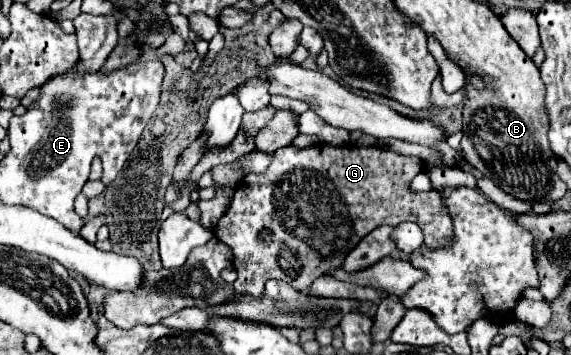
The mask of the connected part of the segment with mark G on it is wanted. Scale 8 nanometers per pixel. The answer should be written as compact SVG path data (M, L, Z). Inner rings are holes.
M319 142L319 144L313 144L309 148L295 148L295 146L283 146L283 148L277 148L275 154L273 154L273 162L267 166L265 172L261 174L247 174L239 180L237 188L235 188L235 196L227 208L227 212L219 218L219 222L215 224L213 228L213 234L215 238L219 238L223 244L227 244L229 248L232 248L233 259L232 265L239 278L234 282L234 290L237 294L249 294L255 297L261 296L264 292L265 283L267 280L283 280L287 284L291 284L295 290L299 292L309 292L311 284L315 278L319 278L323 272L327 272L327 268L339 268L343 264L343 250L345 250L345 256L351 252L351 248L355 248L355 244L359 244L359 240L363 236L367 236L369 232L373 232L375 228L379 226L397 226L401 222L415 222L419 224L419 228L423 230L423 236L427 240L427 246L429 248L439 248L439 244L447 244L447 240L451 240L451 218L447 216L447 212L443 212L443 196L437 192L437 190L429 190L429 192L421 192L421 194L413 194L409 190L409 184L411 180L423 170L423 162L419 158L413 158L413 156L401 156L389 148L379 148L379 146L357 146L357 144L345 144L345 146L331 146L331 144L325 144L325 142ZM263 230L269 230L271 236L267 240L261 238L261 232Z

